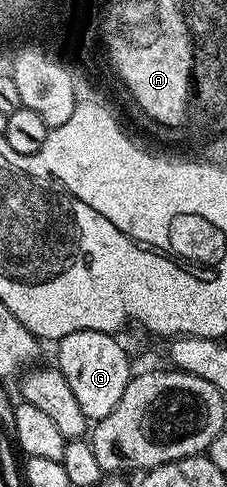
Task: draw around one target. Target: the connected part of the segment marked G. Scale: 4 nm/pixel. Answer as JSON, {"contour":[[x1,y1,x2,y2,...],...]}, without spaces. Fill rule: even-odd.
{"contour":[[81,330,57,339,58,362,56,369,68,380,68,388,72,388,80,412,84,412,87,420,97,420,108,416,116,404,120,404,120,396,124,396,124,388,128,388,132,377,132,358,125,354,124,348,116,344,113,334,105,334,99,330]]}

